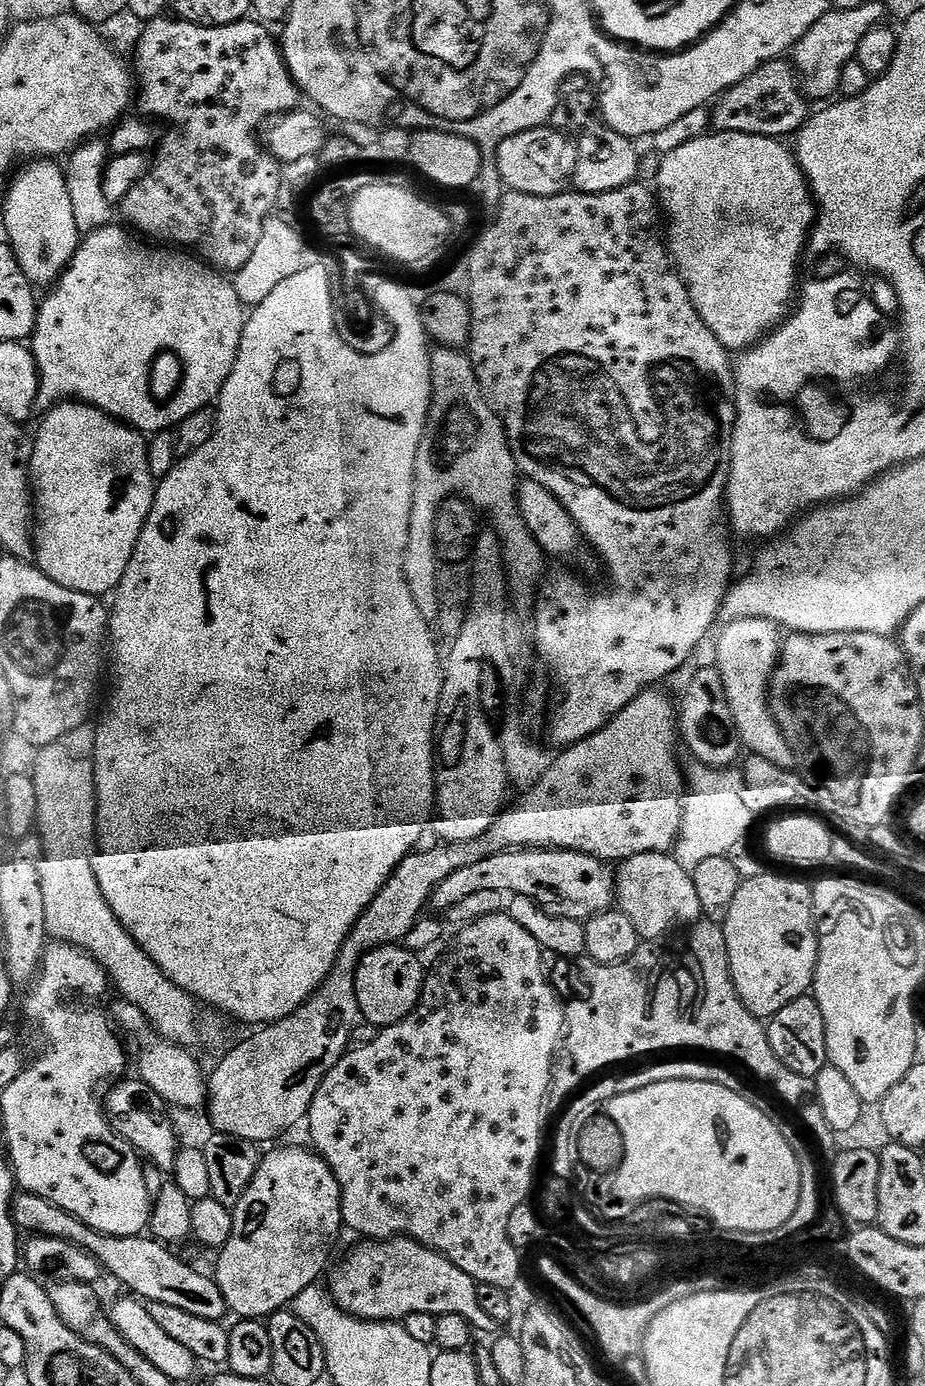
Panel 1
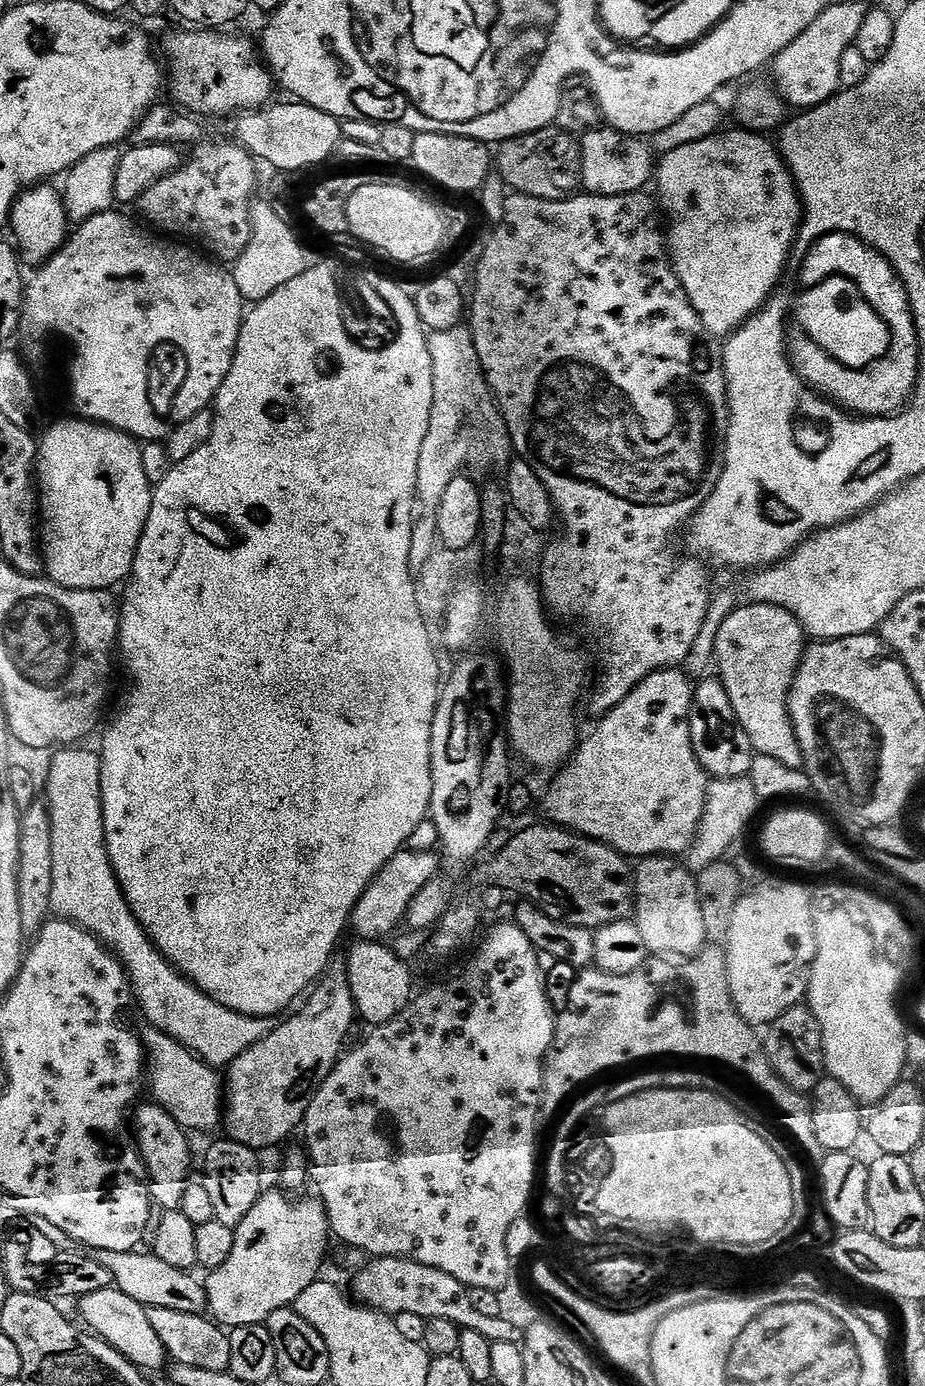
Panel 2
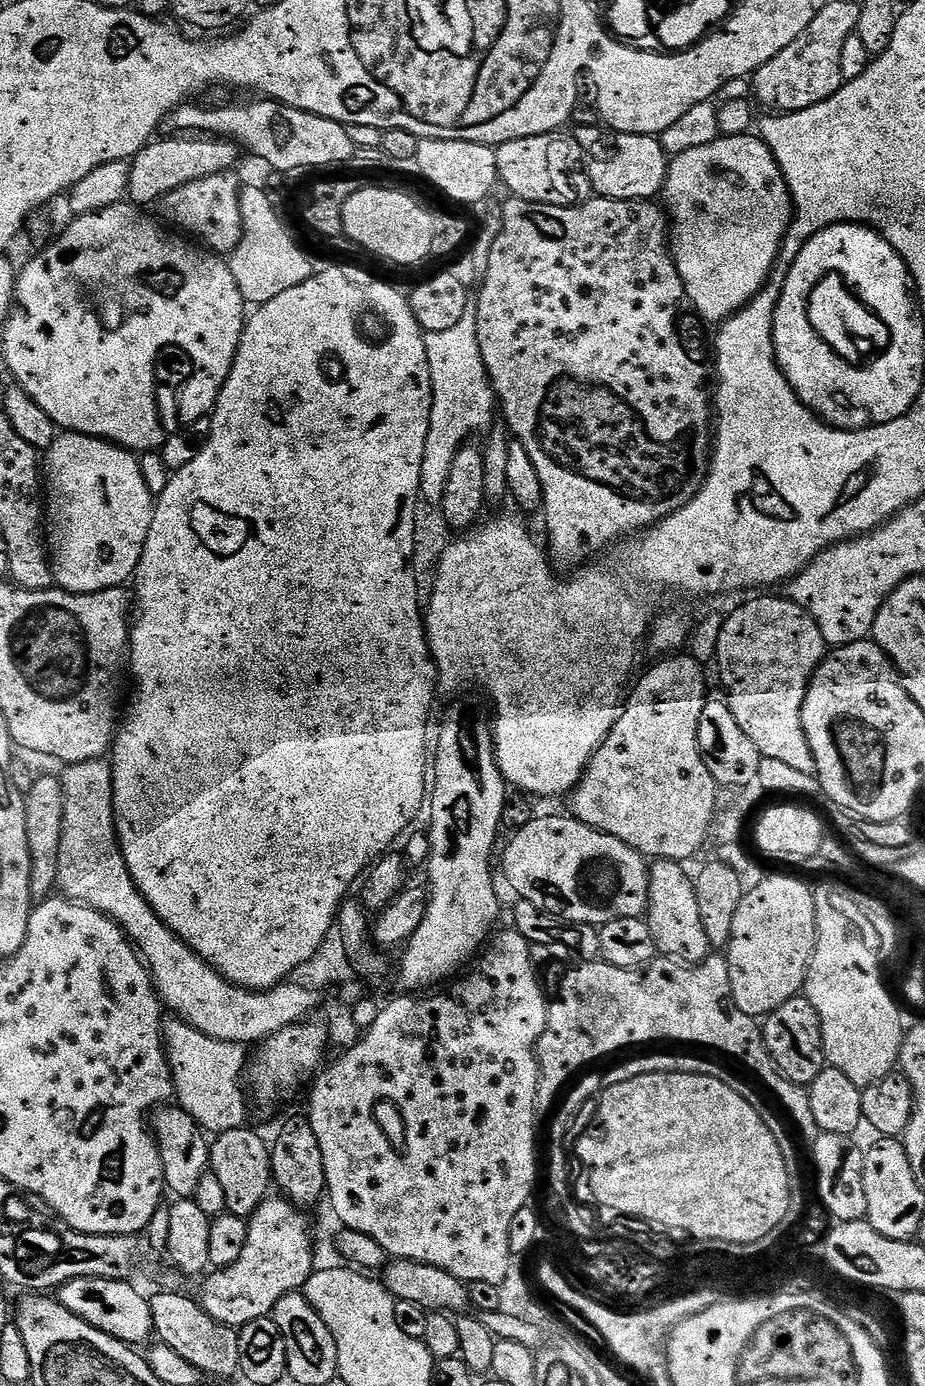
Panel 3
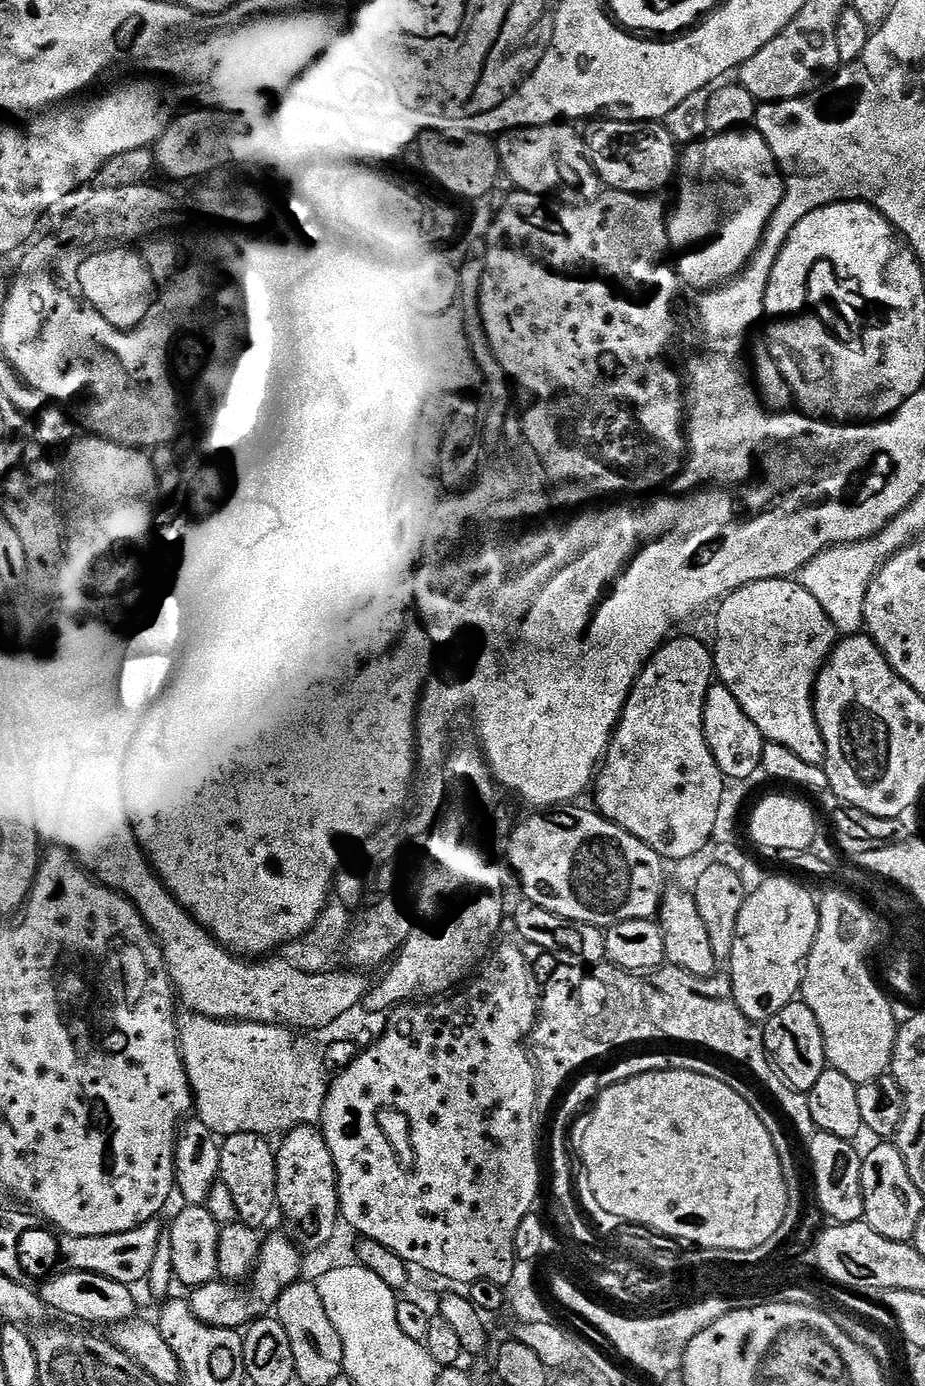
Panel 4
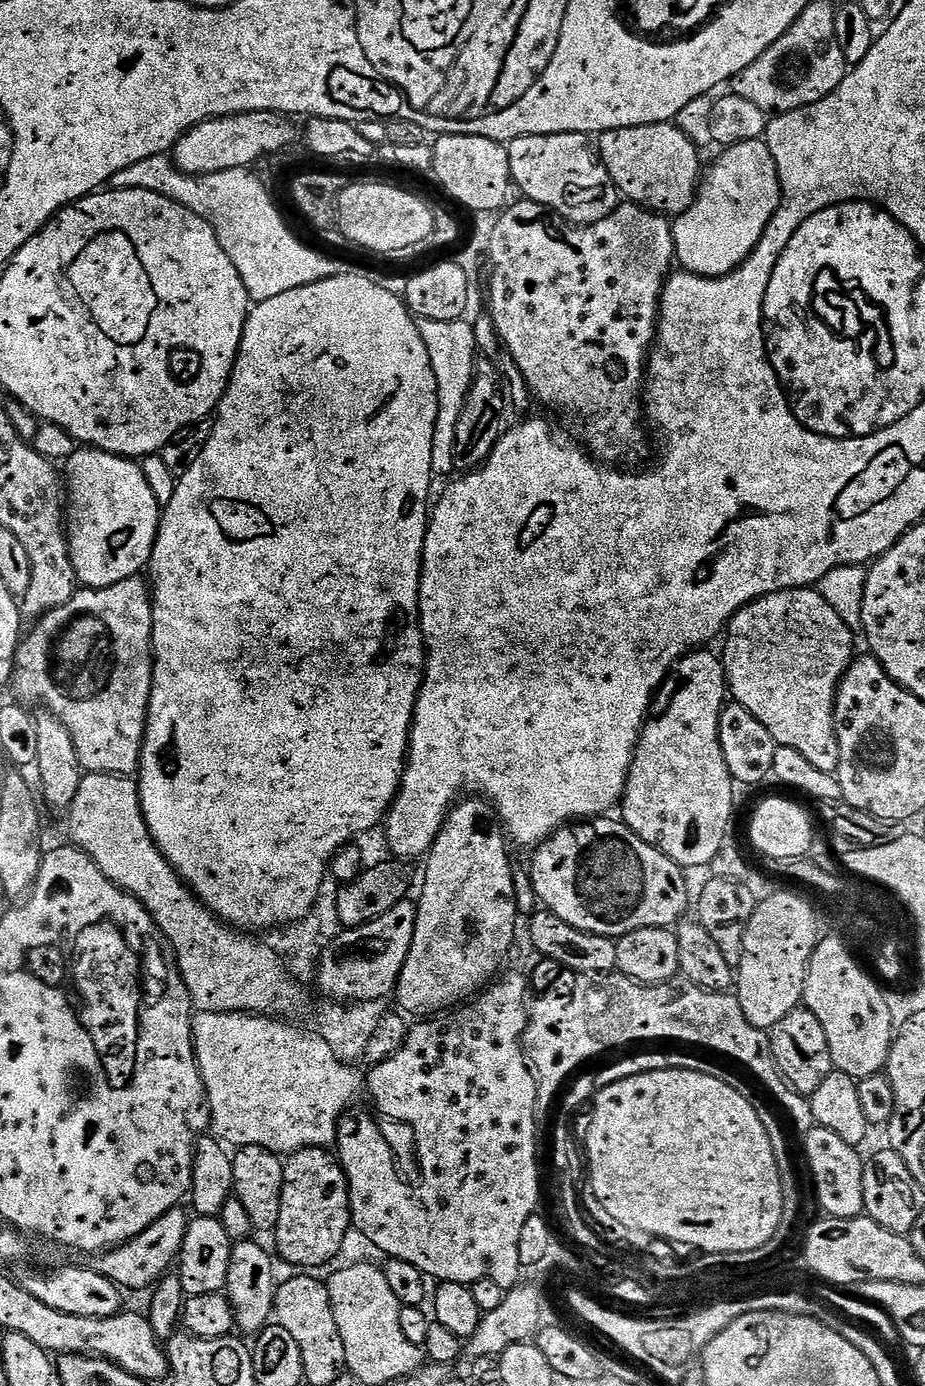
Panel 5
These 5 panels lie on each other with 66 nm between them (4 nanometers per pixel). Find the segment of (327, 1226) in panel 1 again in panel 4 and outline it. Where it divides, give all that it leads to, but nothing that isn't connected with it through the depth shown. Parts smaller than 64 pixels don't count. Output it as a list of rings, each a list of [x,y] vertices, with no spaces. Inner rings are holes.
[[[287,1235],[272,1236],[263,1241],[260,1246],[260,1258],[256,1262],[254,1273],[250,1278],[252,1289],[249,1292],[239,1292],[237,1285],[232,1282],[213,1282],[204,1284],[200,1288],[191,1289],[190,1303],[192,1312],[203,1324],[215,1328],[243,1329],[252,1323],[254,1318],[265,1315],[264,1312],[273,1307],[276,1299],[297,1283],[302,1276],[301,1249],[289,1239]]]

